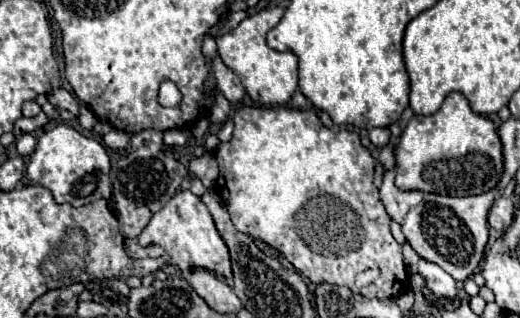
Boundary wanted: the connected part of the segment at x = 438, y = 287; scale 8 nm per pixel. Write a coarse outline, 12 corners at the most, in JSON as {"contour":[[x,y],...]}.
{"contour":[[419,260],[419,274],[437,302],[457,298],[457,282],[437,264]]}

